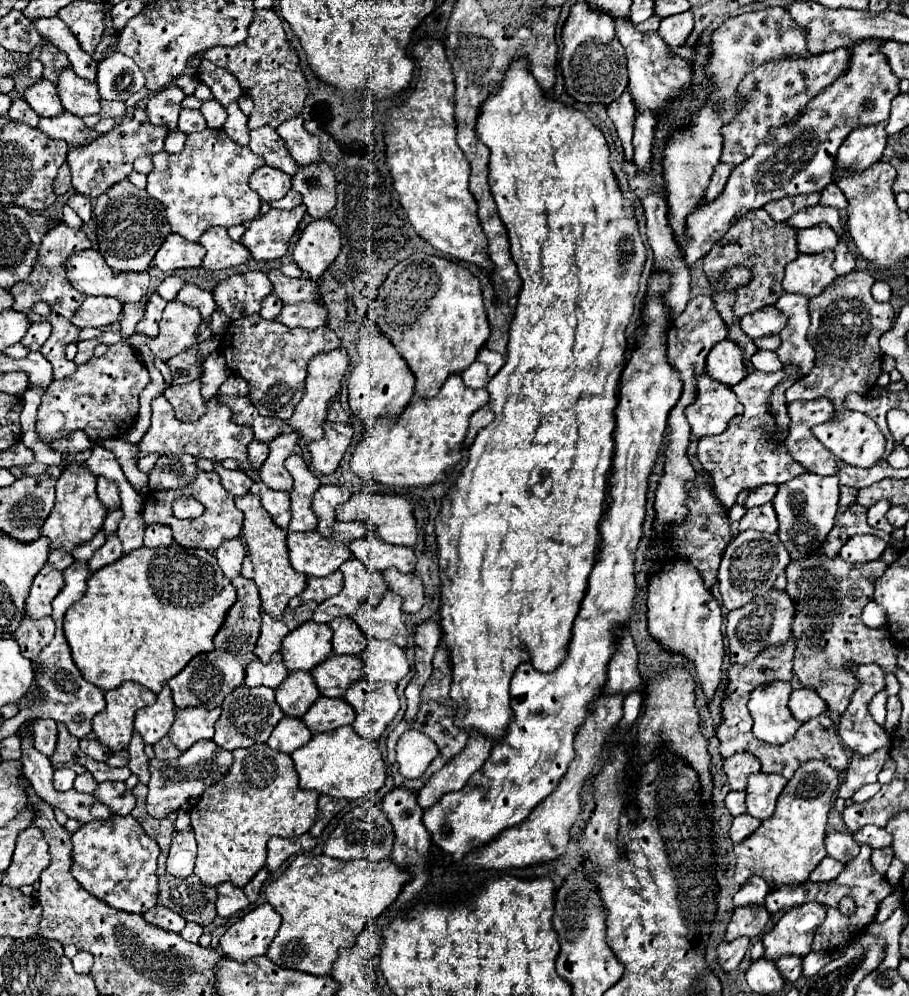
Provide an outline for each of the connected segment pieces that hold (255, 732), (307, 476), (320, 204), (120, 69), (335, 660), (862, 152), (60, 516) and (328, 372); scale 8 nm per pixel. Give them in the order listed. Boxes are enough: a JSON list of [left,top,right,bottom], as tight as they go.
[[213,686,283,750],[285,454,319,532],[293,162,337,220],[95,52,145,100],[311,656,363,698],[835,122,885,176],[41,464,107,552],[287,350,349,448]]

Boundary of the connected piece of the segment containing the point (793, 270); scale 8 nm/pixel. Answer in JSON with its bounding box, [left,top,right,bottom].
[783,252,833,298]

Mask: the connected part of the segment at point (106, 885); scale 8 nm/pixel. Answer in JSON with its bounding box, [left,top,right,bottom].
[71,816,157,914]

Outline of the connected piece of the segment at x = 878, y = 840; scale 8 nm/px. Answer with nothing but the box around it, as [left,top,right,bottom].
[853,826,891,848]

